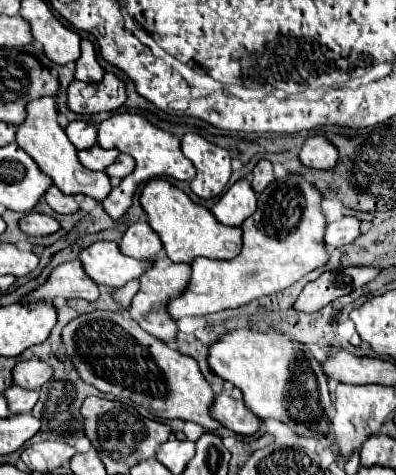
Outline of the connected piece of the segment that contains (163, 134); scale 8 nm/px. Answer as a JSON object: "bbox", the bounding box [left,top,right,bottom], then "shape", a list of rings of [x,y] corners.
{"bbox":[98,112,196,220],"shape":[[[122,112],[122,114],[112,114],[110,118],[106,118],[100,126],[98,126],[98,144],[102,148],[116,148],[124,154],[130,154],[136,160],[136,168],[132,174],[128,174],[120,186],[112,188],[112,192],[108,194],[108,198],[102,202],[104,210],[118,220],[130,206],[132,206],[132,198],[134,198],[134,190],[138,188],[138,184],[156,178],[156,176],[172,176],[176,180],[192,180],[196,174],[194,164],[182,154],[180,150],[180,138],[154,126],[150,120],[146,120],[140,114],[130,114],[130,112]]]}

